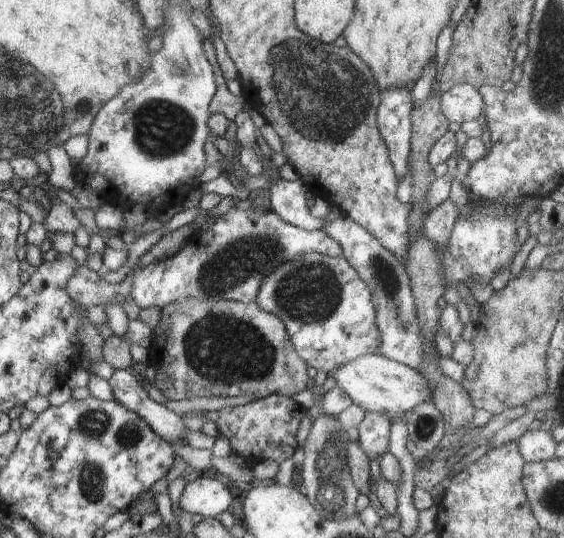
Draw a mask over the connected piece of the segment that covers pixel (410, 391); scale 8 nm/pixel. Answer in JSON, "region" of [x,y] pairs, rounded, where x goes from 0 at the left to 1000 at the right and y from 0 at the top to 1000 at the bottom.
{"region":[[[668,656],[619,669],[583,697],[621,734],[626,751],[642,757],[649,766],[683,770],[693,788],[722,775],[743,751],[766,749],[770,734],[764,710],[750,695]]]}

